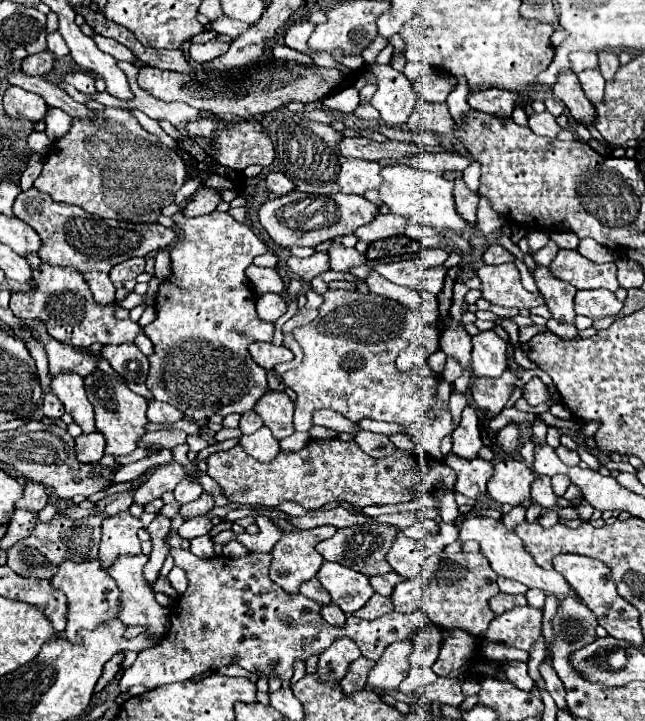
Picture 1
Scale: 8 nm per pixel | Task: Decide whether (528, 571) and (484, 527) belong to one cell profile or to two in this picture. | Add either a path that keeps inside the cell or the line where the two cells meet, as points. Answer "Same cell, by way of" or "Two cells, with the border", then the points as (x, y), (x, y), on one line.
Same cell, by way of (497, 540)

